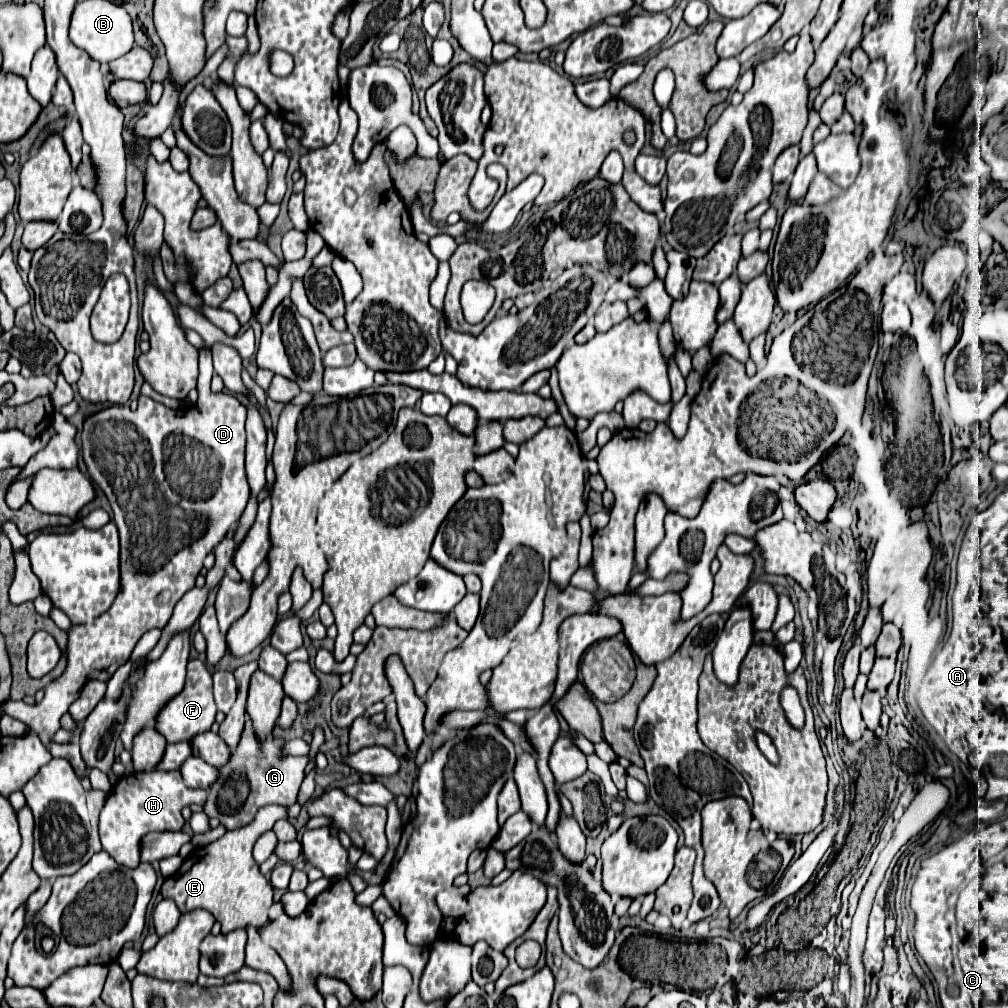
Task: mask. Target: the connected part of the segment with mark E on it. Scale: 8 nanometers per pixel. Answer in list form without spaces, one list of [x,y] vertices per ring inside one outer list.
[[[269,804],[259,808],[251,824],[227,832],[223,838],[211,842],[209,846],[195,848],[191,858],[187,858],[183,866],[161,886],[163,898],[171,896],[175,904],[181,908],[181,912],[205,908],[215,916],[215,920],[221,922],[223,932],[245,928],[247,930],[245,966],[271,974],[277,980],[279,990],[283,992],[291,992],[291,976],[283,960],[261,940],[261,928],[269,922],[267,910],[273,904],[273,886],[259,872],[259,866],[255,864],[251,850],[255,840],[265,830],[271,830],[277,820],[287,818],[287,810],[289,810],[287,806],[279,806],[279,804]]]

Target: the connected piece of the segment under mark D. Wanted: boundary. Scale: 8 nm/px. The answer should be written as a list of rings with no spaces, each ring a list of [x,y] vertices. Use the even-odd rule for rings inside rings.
[[[211,348],[199,350],[199,378],[201,378],[201,394],[199,402],[195,406],[185,406],[179,410],[169,410],[163,404],[139,396],[139,406],[135,412],[101,412],[101,426],[99,426],[99,412],[85,420],[83,424],[83,460],[87,464],[91,480],[103,490],[107,496],[111,508],[113,508],[113,522],[119,528],[121,538],[121,588],[107,612],[101,616],[87,620],[85,624],[73,624],[67,632],[67,648],[61,650],[55,638],[45,631],[35,632],[29,640],[27,650],[27,672],[33,678],[41,678],[47,672],[51,672],[61,656],[67,656],[65,672],[55,678],[51,684],[47,684],[45,696],[39,704],[28,708],[23,701],[9,700],[1,709],[6,715],[23,720],[27,726],[31,726],[37,736],[43,740],[45,746],[49,746],[51,736],[59,730],[59,718],[67,712],[67,708],[73,704],[75,696],[79,696],[79,690],[83,688],[83,682],[89,680],[101,680],[107,682],[113,672],[123,666],[139,642],[139,638],[151,630],[151,628],[165,628],[169,622],[175,604],[179,598],[195,586],[195,578],[203,568],[203,558],[215,548],[215,544],[227,534],[227,528],[235,524],[235,520],[241,518],[251,488],[245,476],[245,418],[247,408],[243,402],[239,402],[229,392],[213,394],[209,390],[213,376],[213,364],[211,364]],[[119,424],[133,424],[137,438],[141,442],[133,442],[133,428],[119,428]],[[137,500],[143,500],[137,520]],[[169,536],[169,544],[161,544],[161,538],[165,540]]]

